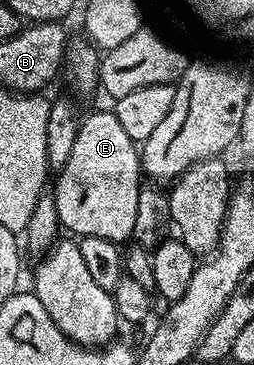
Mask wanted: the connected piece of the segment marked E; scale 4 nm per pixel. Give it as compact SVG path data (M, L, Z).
M102 110L99 114L90 114L85 119L84 117L78 123L78 131L76 132L75 144L72 145L72 152L69 153L68 162L64 164L61 170L57 171L56 179L52 182L52 195L55 200L56 212L58 213L58 225L63 231L71 230L72 233L78 234L79 239L87 238L88 236L100 236L109 242L119 244L125 243L125 238L129 239L136 228L136 200L138 199L138 189L144 185L144 175L142 173L142 165L140 163L140 150L133 140L124 132L120 122L116 120L116 116L109 110Z

